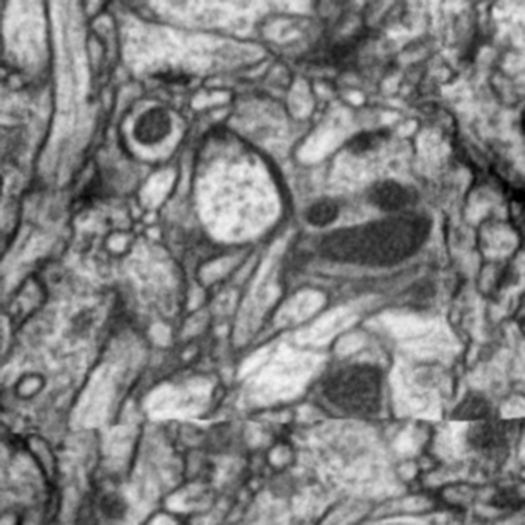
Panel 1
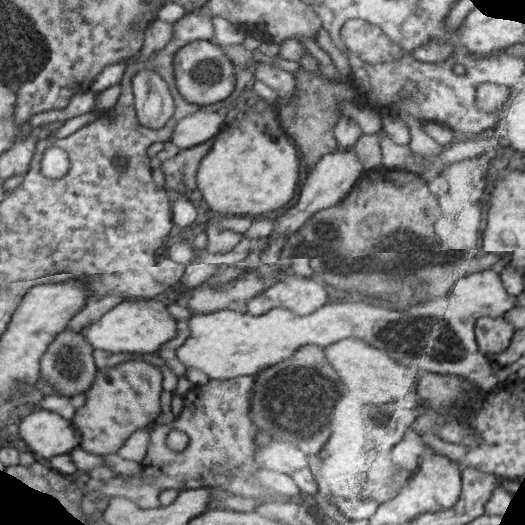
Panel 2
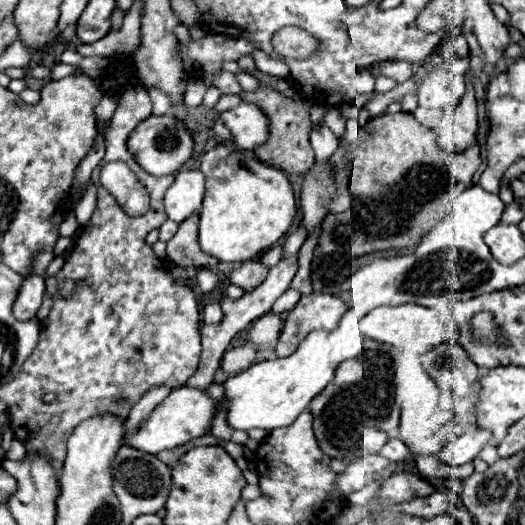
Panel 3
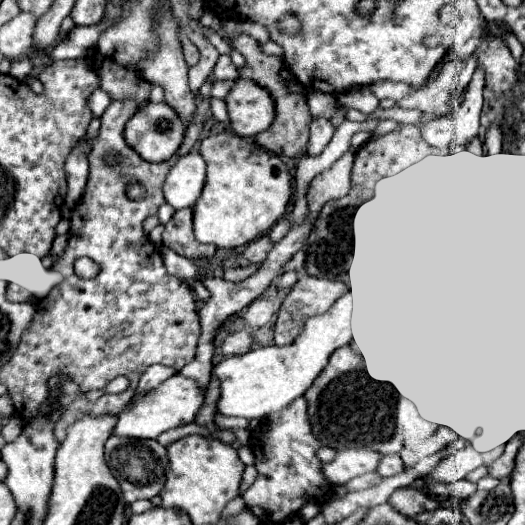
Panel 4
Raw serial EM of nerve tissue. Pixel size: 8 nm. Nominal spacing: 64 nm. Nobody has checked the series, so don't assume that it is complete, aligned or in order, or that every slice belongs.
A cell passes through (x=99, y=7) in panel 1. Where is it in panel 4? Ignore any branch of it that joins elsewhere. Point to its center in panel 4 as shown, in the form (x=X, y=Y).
(x=90, y=10)

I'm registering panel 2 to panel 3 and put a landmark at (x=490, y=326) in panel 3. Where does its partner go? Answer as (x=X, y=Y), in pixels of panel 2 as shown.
(x=440, y=407)

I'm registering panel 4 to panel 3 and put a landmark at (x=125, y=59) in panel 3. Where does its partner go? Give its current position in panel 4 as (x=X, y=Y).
(x=123, y=44)

